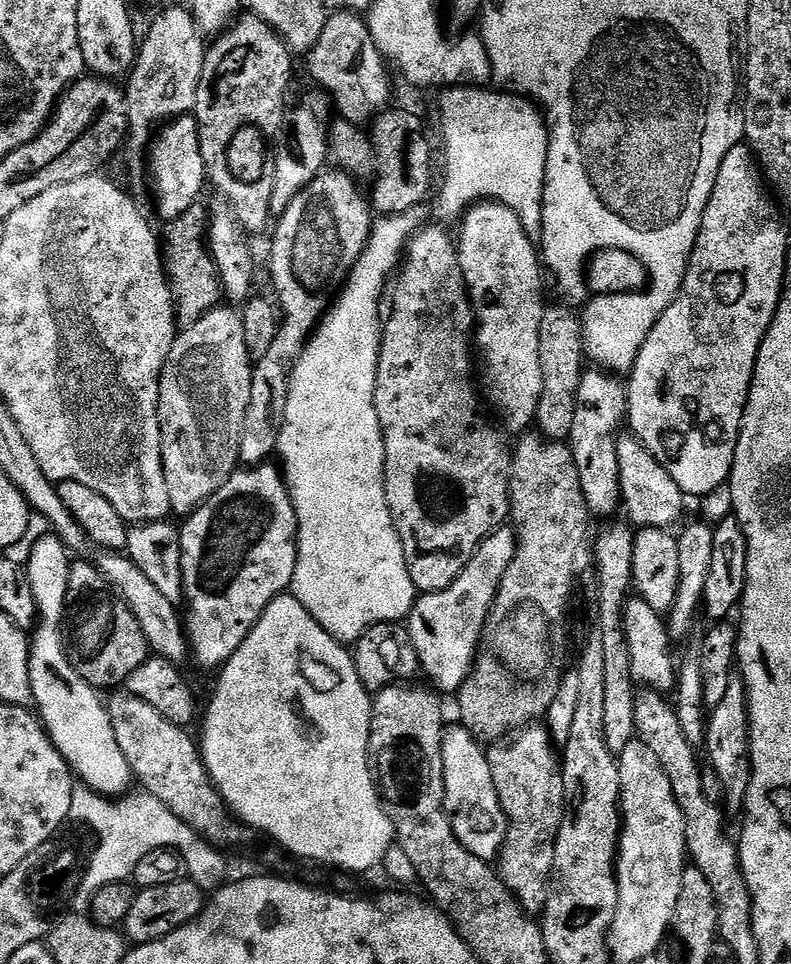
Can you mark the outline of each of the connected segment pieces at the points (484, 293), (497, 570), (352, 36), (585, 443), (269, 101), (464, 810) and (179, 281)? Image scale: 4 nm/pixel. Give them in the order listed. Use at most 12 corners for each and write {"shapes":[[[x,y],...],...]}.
{"shapes":[[[473,204],[460,265],[505,429],[542,394],[542,260],[514,210]],[[497,528],[406,617],[423,675],[459,693],[517,533]],[[333,11],[307,52],[338,116],[367,125],[389,107],[389,65],[367,23]],[[581,378],[568,440],[587,508],[622,506],[616,441],[627,387]],[[241,15],[194,115],[207,183],[252,234],[272,216],[293,53]],[[445,727],[444,808],[462,846],[495,861],[508,833],[488,753]],[[197,202],[163,225],[160,259],[181,329],[222,300]]]}

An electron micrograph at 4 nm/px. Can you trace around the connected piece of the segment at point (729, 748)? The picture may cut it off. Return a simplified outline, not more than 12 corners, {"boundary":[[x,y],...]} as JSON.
{"boundary":[[743,676],[710,710],[702,748],[743,813],[752,777],[752,731]]}

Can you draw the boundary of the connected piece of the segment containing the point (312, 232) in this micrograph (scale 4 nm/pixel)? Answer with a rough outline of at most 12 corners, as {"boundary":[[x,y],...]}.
{"boundary":[[320,173],[270,250],[279,328],[255,361],[240,464],[280,446],[292,367],[364,253],[374,216]]}

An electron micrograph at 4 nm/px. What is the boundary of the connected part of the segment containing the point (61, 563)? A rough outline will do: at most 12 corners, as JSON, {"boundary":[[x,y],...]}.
{"boundary":[[55,534],[24,566],[38,615],[34,654],[66,651],[70,559]]}

